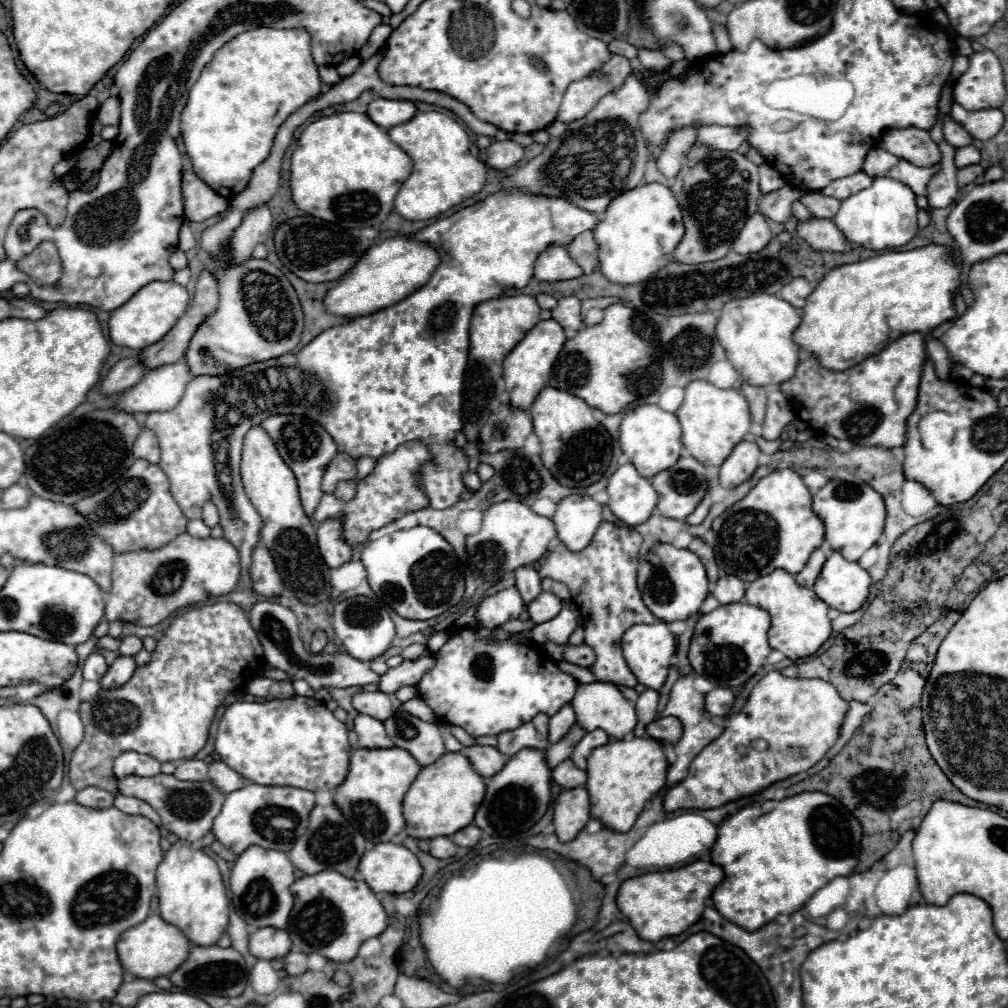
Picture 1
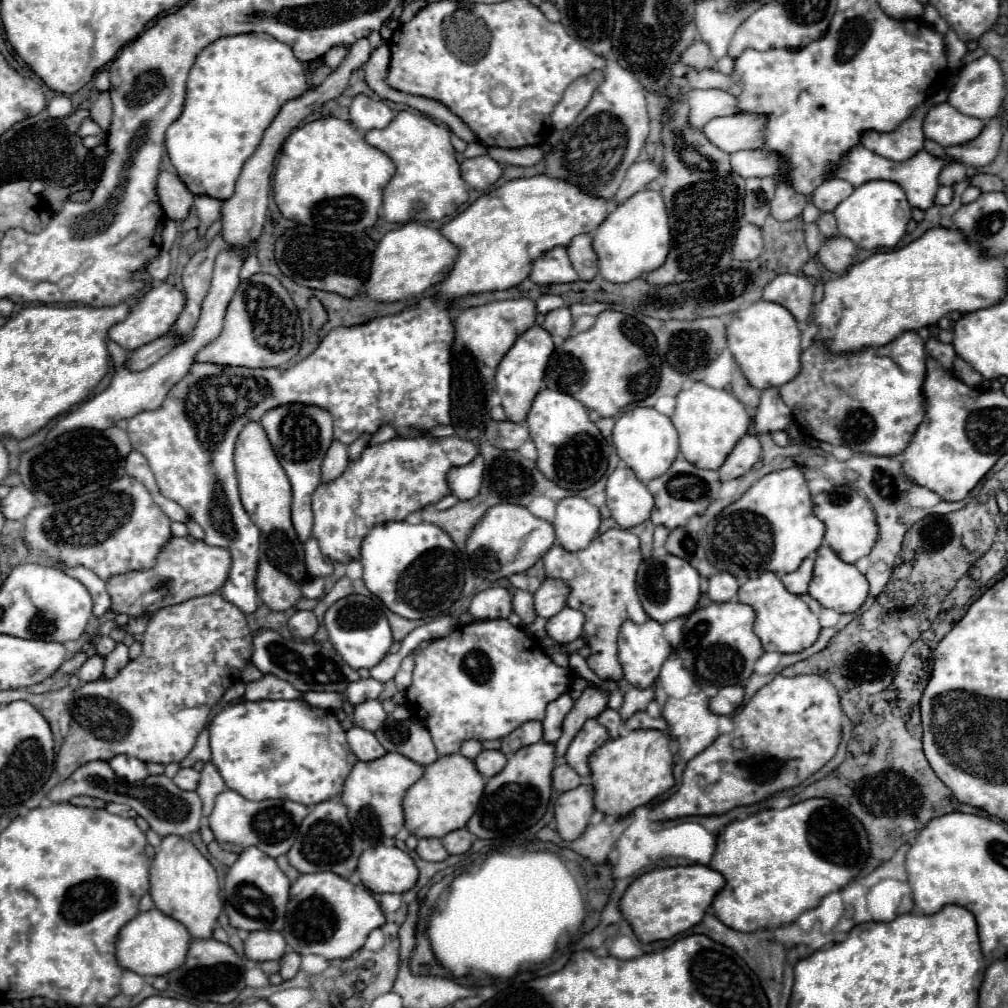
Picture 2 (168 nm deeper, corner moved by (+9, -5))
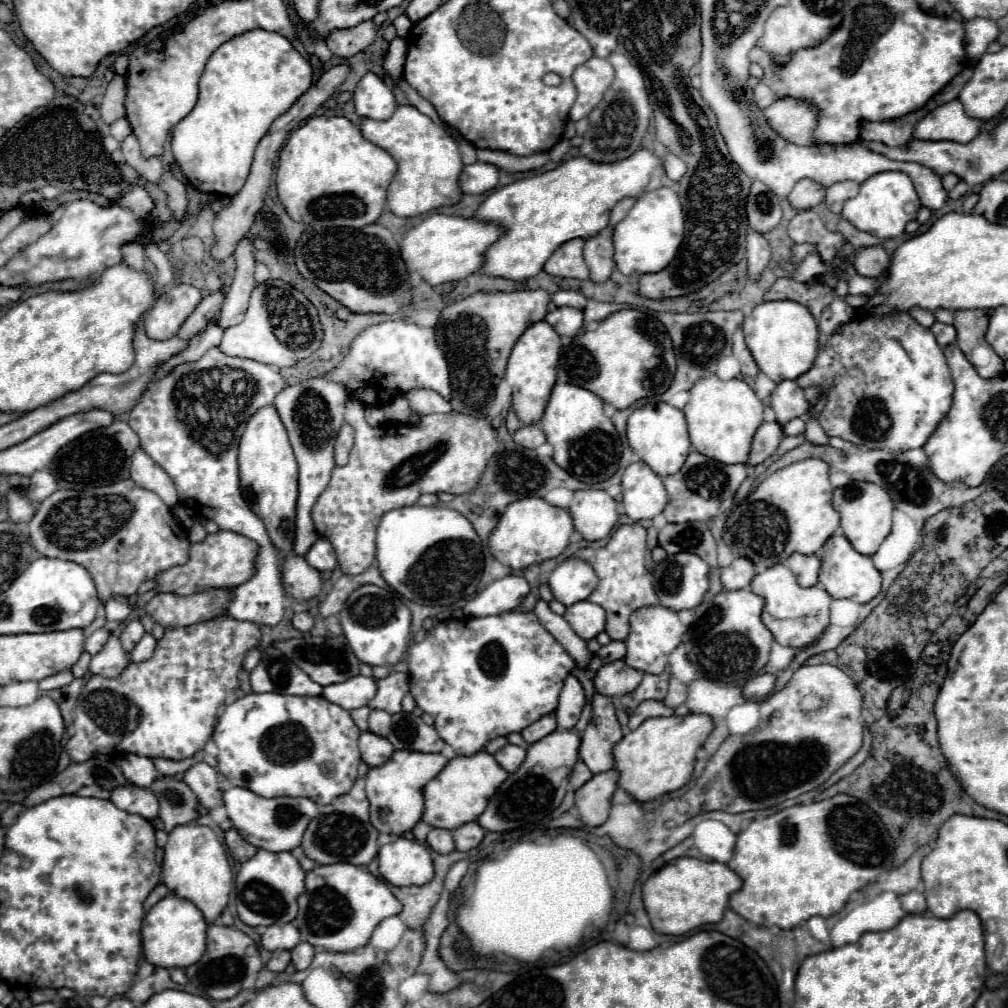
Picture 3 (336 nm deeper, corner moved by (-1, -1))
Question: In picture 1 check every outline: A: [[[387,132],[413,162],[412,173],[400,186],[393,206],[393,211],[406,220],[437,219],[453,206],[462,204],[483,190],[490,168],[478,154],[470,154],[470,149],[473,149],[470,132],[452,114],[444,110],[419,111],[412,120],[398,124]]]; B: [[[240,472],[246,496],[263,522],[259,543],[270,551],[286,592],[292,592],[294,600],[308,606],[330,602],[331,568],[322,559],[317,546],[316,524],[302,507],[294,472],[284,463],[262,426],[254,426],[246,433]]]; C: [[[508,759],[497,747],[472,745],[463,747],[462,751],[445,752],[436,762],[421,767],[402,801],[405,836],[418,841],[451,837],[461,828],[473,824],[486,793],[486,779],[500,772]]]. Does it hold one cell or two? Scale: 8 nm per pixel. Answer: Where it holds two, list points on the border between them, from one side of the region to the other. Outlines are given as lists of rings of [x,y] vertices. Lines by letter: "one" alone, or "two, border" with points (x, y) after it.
A: one
B: one
C: two, border (462, 750), (471, 767), (485, 779)

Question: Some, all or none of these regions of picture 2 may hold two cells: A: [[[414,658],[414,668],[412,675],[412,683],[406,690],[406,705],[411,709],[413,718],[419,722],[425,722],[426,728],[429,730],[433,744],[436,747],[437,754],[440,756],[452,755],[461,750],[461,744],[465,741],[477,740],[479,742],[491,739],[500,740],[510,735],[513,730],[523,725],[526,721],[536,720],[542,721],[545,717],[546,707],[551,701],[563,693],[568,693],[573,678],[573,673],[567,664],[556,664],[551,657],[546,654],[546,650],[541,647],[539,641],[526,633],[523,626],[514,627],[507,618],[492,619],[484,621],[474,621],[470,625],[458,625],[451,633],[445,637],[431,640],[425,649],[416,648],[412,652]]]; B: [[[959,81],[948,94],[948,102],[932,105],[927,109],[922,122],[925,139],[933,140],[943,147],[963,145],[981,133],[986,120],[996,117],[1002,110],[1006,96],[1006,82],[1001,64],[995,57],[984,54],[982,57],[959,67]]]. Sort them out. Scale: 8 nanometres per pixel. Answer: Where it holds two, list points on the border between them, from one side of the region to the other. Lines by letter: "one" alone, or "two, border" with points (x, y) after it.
A: one
B: two, border (947, 102), (960, 112), (982, 119), (985, 122)

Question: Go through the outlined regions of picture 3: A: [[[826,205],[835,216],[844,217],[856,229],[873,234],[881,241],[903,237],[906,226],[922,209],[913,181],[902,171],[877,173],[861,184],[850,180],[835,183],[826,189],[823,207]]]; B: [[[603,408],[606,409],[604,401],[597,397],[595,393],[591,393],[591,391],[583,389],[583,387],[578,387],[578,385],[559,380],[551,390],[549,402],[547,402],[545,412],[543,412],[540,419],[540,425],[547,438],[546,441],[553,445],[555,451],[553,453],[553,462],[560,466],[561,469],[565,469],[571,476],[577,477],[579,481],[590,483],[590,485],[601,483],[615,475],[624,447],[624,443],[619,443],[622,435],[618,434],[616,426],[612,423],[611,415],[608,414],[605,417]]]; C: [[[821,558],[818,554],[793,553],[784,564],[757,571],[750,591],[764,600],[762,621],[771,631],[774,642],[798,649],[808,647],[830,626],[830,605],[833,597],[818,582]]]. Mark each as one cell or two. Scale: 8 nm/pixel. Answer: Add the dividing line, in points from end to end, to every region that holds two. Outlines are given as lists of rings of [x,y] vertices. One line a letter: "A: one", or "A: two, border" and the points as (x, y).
A: two, border (860, 184), (857, 194), (852, 196), (843, 205), (839, 215)
B: one
C: two, border (783, 564), (791, 571), (801, 586), (818, 584)

